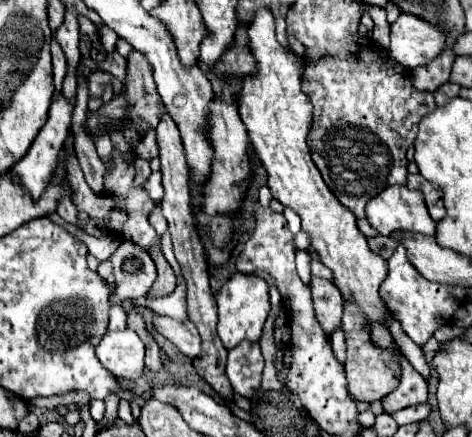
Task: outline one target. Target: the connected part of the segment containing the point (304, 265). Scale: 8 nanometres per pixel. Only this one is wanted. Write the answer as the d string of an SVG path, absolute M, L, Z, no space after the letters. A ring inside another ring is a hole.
M298 250L296 252L296 266L298 266L298 274L300 274L300 280L310 286L310 256L304 252L304 250Z

